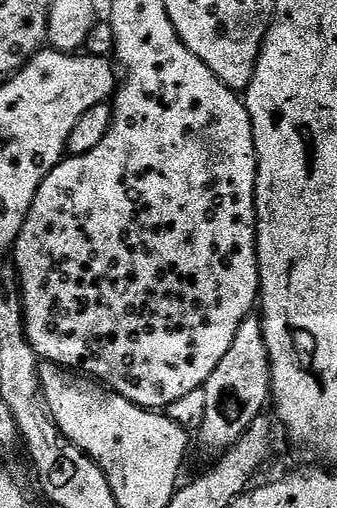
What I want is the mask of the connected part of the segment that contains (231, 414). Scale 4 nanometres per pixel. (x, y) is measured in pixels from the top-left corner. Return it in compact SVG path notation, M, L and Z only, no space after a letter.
M258 316L246 317L239 327L237 335L233 335L233 344L221 363L213 367L213 375L209 375L203 384L203 418L199 421L199 441L215 455L236 445L245 435L245 431L268 408L271 393L271 364L265 347L263 322Z

